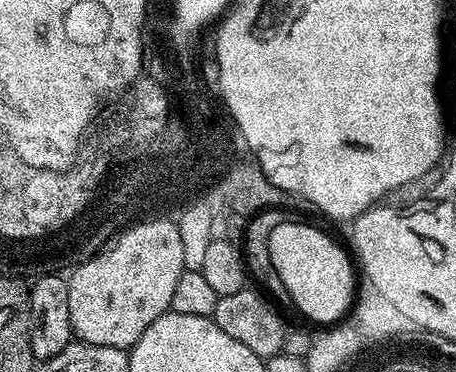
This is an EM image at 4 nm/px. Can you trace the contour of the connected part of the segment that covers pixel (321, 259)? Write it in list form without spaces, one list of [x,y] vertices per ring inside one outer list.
[[[293,221],[271,229],[269,248],[271,264],[286,286],[293,307],[297,306],[311,322],[321,323],[317,325],[333,325],[345,318],[355,303],[355,263],[348,250],[345,252],[327,232]]]

